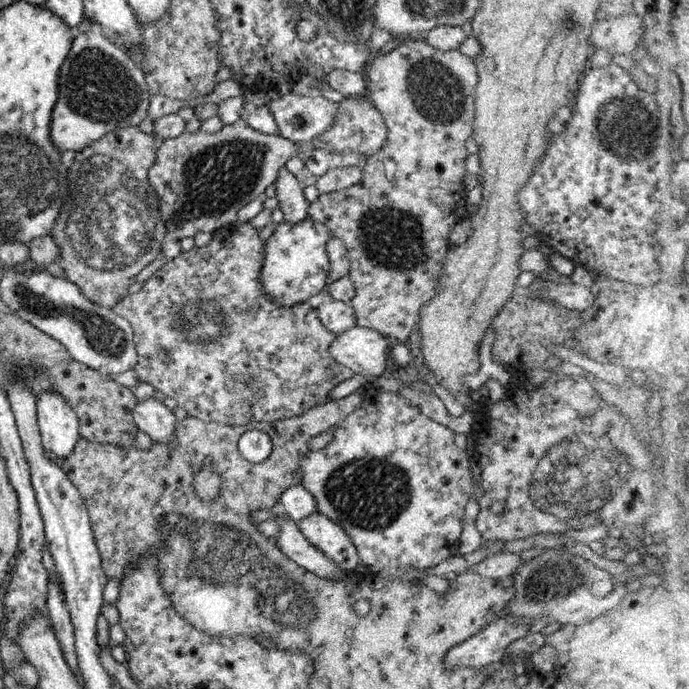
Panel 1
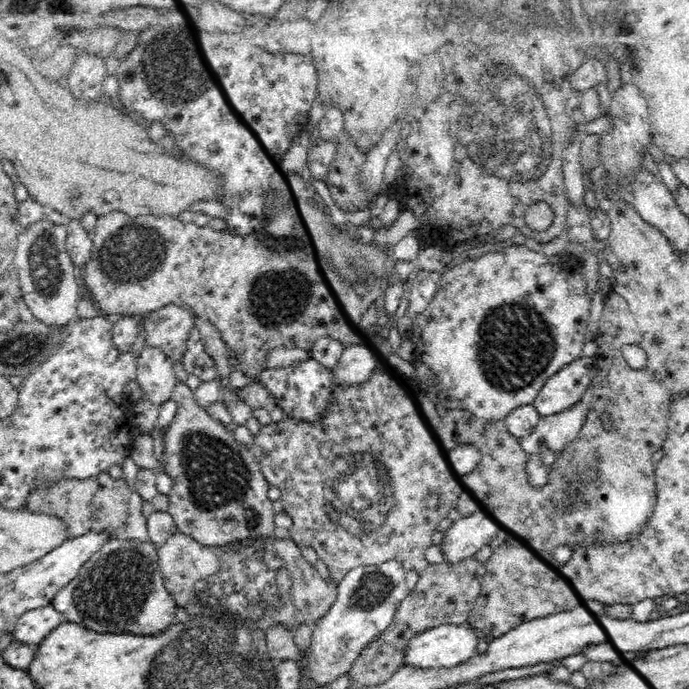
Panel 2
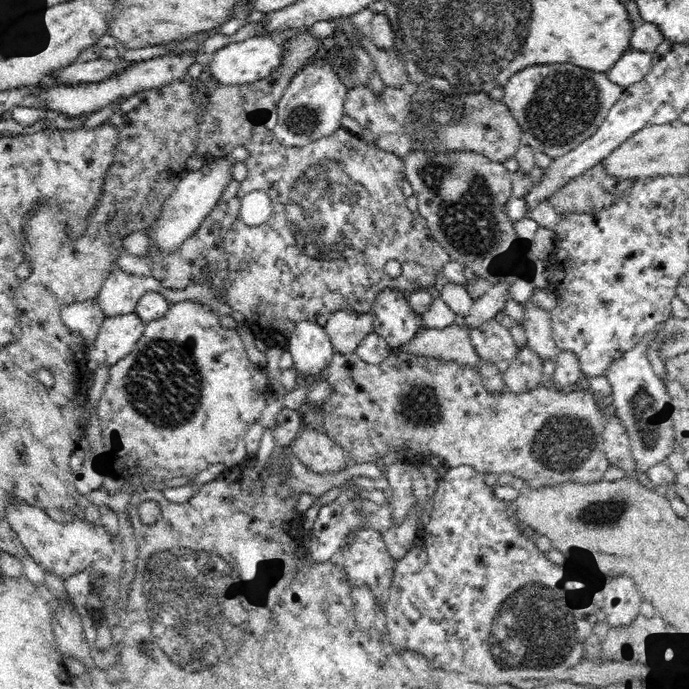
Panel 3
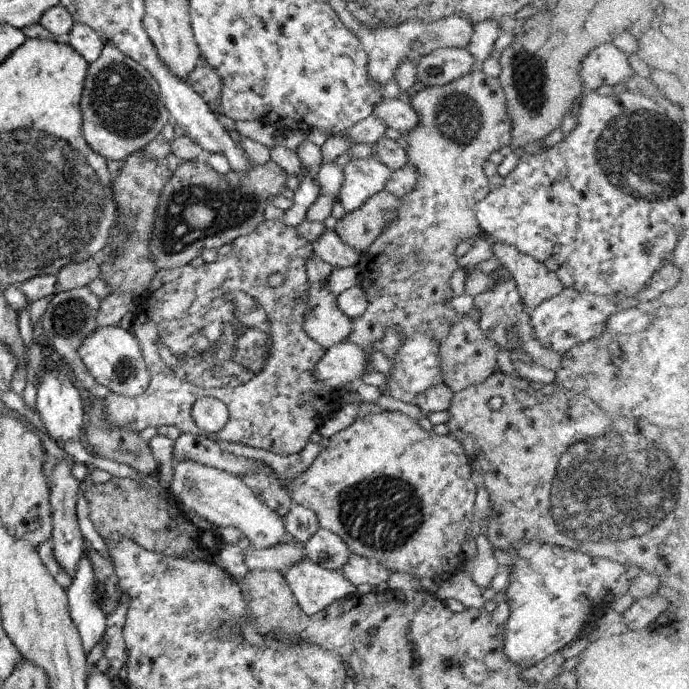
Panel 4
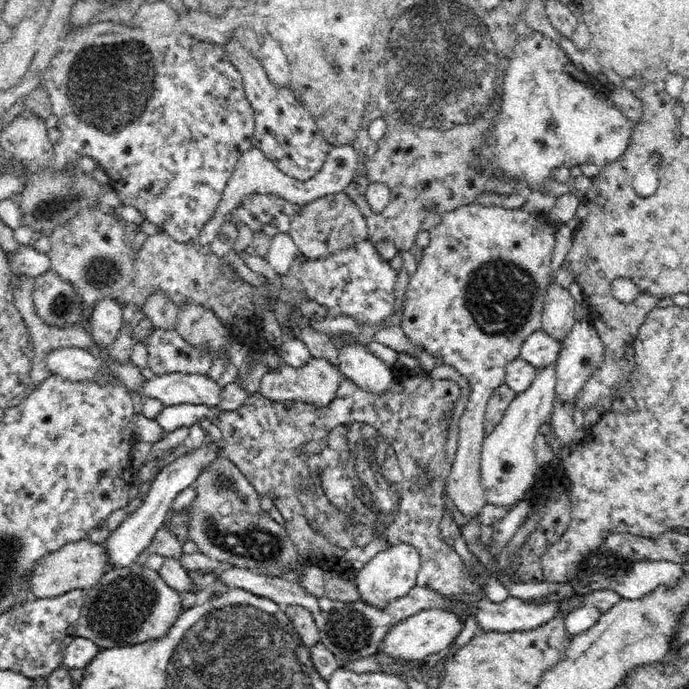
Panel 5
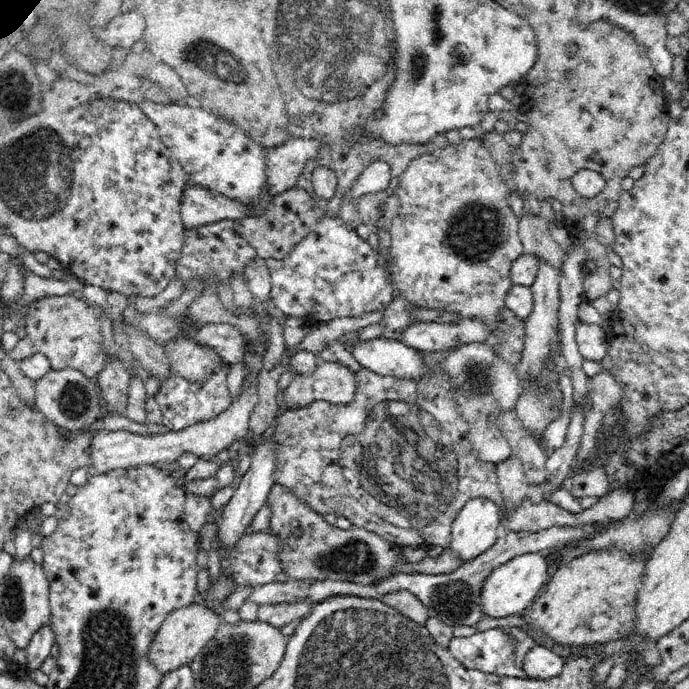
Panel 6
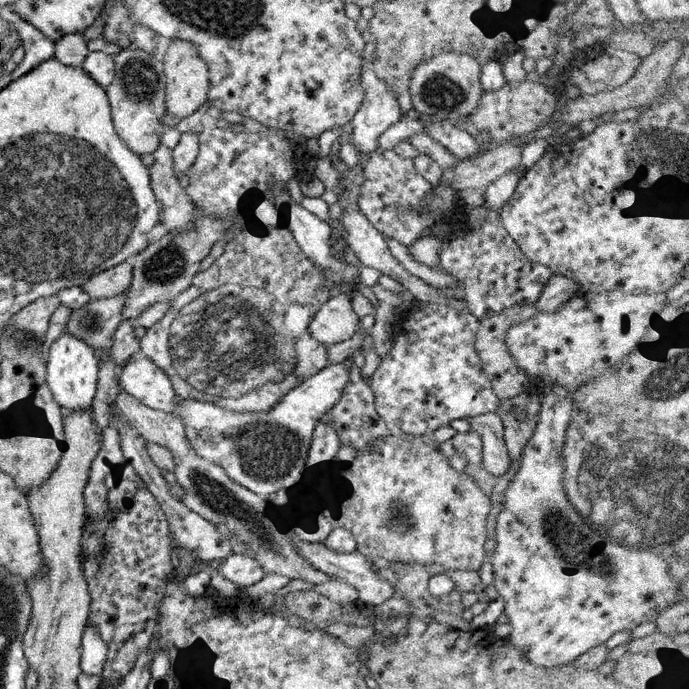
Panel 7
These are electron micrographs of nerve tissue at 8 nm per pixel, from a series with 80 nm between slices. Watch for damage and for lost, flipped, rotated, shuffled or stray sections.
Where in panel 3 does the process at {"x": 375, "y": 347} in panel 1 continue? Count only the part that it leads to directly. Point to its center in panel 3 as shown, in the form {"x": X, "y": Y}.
{"x": 311, "y": 351}

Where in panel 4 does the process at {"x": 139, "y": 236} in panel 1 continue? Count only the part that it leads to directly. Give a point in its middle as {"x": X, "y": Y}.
{"x": 128, "y": 269}

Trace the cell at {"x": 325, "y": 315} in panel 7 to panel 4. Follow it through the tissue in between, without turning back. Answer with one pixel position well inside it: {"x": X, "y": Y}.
{"x": 324, "y": 323}

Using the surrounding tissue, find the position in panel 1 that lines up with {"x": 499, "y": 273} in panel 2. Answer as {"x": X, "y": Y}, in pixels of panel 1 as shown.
{"x": 440, "y": 473}

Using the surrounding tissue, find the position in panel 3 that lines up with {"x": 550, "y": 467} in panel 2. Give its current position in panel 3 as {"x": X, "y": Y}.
{"x": 122, "y": 265}

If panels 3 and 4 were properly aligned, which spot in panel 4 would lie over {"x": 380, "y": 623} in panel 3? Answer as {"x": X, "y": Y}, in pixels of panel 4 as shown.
{"x": 631, "y": 307}

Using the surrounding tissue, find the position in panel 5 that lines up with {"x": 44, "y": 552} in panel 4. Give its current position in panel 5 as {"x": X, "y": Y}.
{"x": 584, "y": 624}

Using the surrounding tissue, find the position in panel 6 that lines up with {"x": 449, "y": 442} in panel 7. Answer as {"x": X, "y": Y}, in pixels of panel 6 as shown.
{"x": 382, "y": 227}

